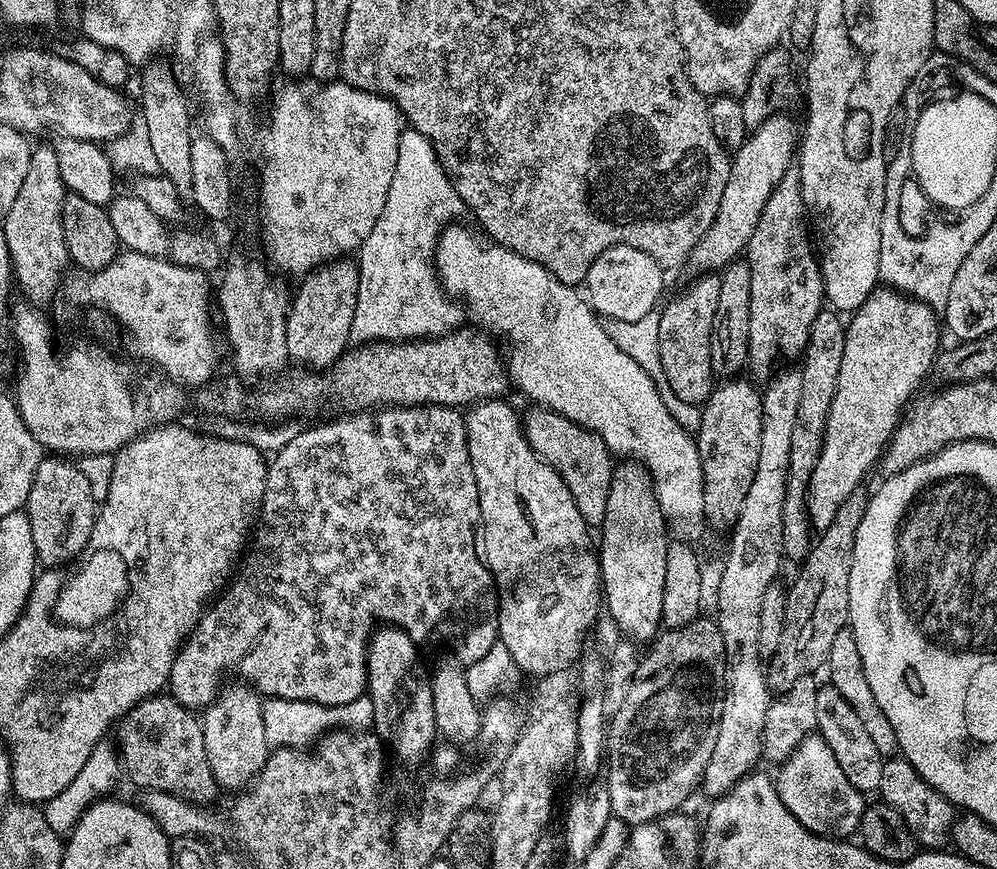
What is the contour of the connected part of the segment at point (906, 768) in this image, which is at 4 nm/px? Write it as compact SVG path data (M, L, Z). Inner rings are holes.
M885 759L878 796L883 803L899 810L906 826L910 826L917 845L928 850L940 850L949 843L952 826L958 819L957 809L945 796L938 794L938 790L934 790L934 786L930 786L930 782L926 782L922 778L922 774L918 774L918 770L914 770L914 766L909 760Z

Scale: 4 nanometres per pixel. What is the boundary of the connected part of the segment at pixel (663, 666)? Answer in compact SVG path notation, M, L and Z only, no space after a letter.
M697 618L686 622L686 626L681 628L661 631L647 645L648 653L639 657L630 690L626 690L625 701L616 712L611 713L607 721L606 787L612 815L617 821L628 819L631 822L644 822L649 817L669 816L671 812L679 812L691 798L692 791L701 787L706 762L710 762L710 754L714 754L714 742L718 739L726 666L722 630L715 619L704 619Z

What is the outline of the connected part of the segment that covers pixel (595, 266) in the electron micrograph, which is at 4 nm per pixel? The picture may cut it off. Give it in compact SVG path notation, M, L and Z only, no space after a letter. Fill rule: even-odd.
M619 244L610 250L602 250L602 254L594 258L584 279L588 288L586 299L593 312L605 321L638 322L638 318L646 318L646 314L657 311L661 303L660 295L664 292L664 276L665 269L654 258L650 258L650 254L634 246Z

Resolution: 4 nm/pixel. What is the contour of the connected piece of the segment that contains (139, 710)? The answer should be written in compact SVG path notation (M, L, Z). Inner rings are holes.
M170 694L147 696L118 721L114 728L114 736L115 732L114 744L118 749L118 759L123 775L129 776L137 784L137 789L169 792L178 798L201 806L215 805L218 785L210 770L210 762L206 762L206 742L200 720L193 709L182 706Z

